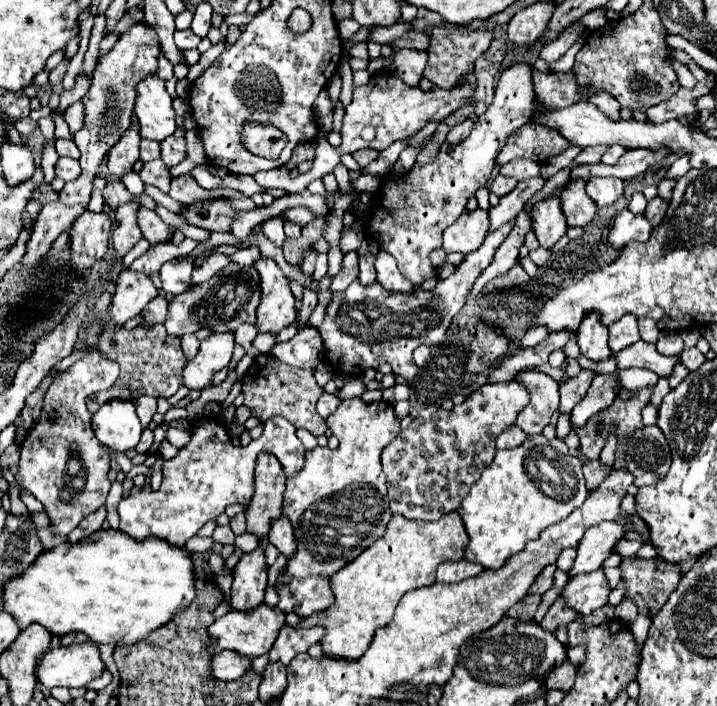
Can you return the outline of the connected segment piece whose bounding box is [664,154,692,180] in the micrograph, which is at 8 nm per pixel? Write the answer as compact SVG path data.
M684 154L684 156L680 156L680 158L666 170L664 178L666 178L666 180L678 180L678 178L686 176L690 168L692 168L692 166L690 166L690 156Z

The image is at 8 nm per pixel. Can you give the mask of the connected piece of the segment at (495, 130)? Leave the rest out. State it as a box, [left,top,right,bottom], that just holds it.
[368,64,536,286]

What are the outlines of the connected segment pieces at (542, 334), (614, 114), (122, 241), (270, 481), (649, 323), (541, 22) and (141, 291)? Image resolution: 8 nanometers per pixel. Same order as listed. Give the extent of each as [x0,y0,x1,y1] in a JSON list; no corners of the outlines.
[[520,326,550,348],[590,92,620,120],[110,202,142,264],[246,454,284,546],[638,318,658,344],[506,2,552,46],[106,270,156,326]]

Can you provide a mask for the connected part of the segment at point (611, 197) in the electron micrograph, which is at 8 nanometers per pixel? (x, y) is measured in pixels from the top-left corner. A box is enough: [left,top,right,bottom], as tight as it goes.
[586,176,624,206]

